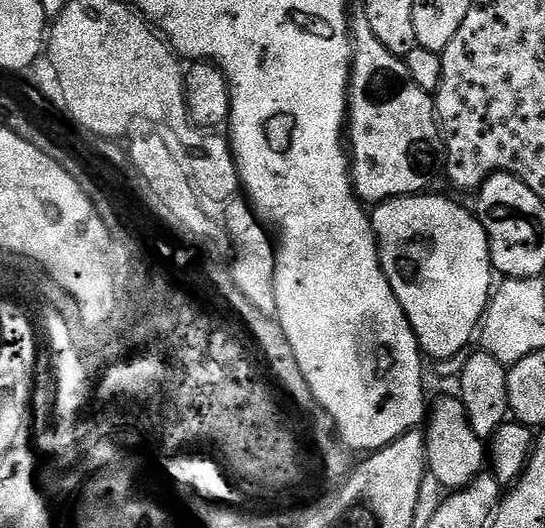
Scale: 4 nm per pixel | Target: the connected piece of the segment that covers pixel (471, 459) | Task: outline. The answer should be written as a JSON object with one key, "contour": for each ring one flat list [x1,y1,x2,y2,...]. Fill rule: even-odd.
{"contour":[[461,398,442,399,435,407,433,404,428,411,424,434,426,465,432,479,440,486,450,487,446,489,461,489,483,474,485,467,482,466,487,466,488,463,488,447,483,439,476,437]]}

